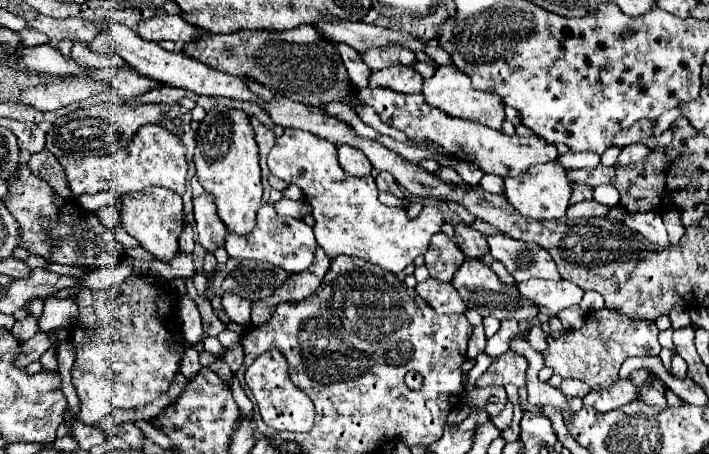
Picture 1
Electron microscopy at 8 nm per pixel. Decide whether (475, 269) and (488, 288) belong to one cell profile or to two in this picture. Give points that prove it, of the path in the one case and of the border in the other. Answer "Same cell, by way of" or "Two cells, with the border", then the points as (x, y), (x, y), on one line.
Same cell, by way of (479, 280)

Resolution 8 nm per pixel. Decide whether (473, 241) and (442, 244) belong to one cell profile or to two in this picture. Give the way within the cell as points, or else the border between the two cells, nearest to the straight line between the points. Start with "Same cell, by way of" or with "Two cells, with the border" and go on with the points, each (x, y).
Two cells, with the border (454, 240), (456, 245), (459, 247), (459, 250), (461, 250), (461, 252), (463, 252), (463, 254), (466, 256), (466, 259)

